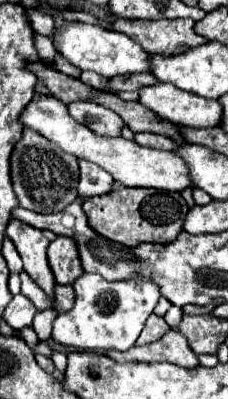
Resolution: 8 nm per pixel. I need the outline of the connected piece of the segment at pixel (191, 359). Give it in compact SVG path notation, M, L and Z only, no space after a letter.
M171 329L167 335L163 335L163 339L143 345L143 347L131 347L131 351L119 353L119 351L103 351L105 357L117 361L117 363L175 363L187 369L199 367L199 359L197 355L191 351L191 347L187 347L187 341L183 339L183 335L179 335L179 331Z

